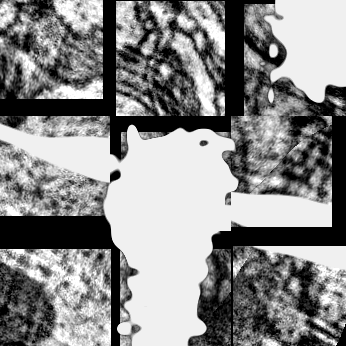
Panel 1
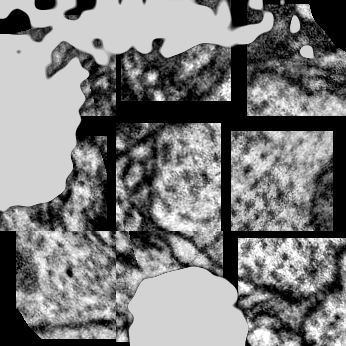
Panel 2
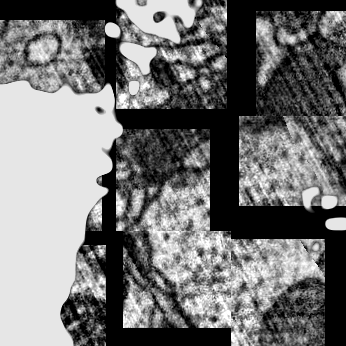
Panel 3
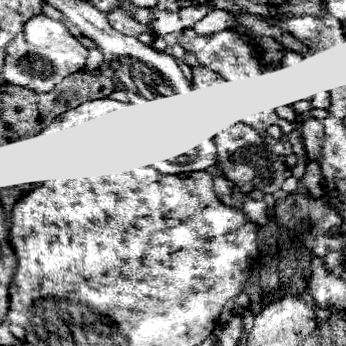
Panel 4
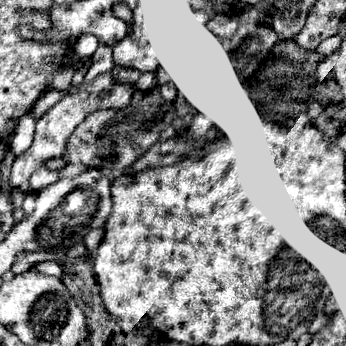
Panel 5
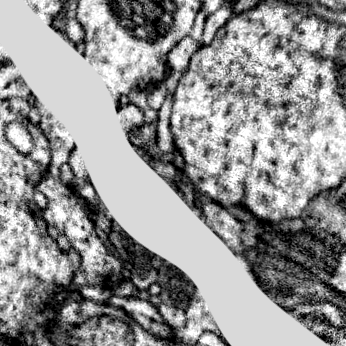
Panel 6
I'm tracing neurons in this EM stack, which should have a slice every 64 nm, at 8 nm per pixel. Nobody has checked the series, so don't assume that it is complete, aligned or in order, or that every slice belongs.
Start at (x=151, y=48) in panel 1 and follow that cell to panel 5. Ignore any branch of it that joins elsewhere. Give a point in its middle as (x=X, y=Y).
(x=51, y=268)

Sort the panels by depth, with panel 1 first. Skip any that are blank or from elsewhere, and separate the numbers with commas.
1, 4, 5, 3, 6, 2

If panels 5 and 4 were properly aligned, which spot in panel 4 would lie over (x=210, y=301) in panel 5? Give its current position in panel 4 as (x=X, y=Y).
(x=56, y=230)

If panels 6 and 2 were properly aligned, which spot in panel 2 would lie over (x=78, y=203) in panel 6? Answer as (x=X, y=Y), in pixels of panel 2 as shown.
(x=90, y=219)

